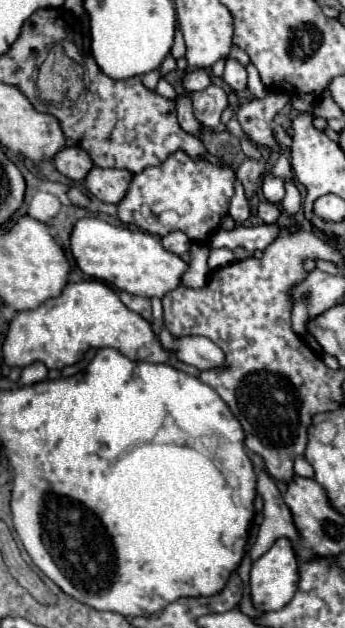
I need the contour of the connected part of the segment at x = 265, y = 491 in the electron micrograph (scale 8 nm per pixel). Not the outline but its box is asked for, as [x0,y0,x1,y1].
[249,471,297,559]

